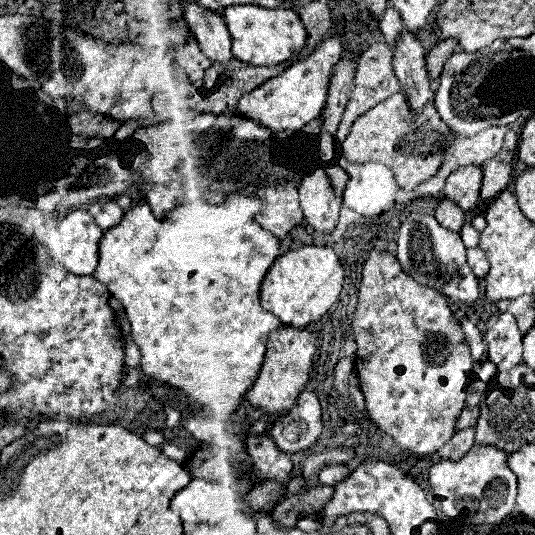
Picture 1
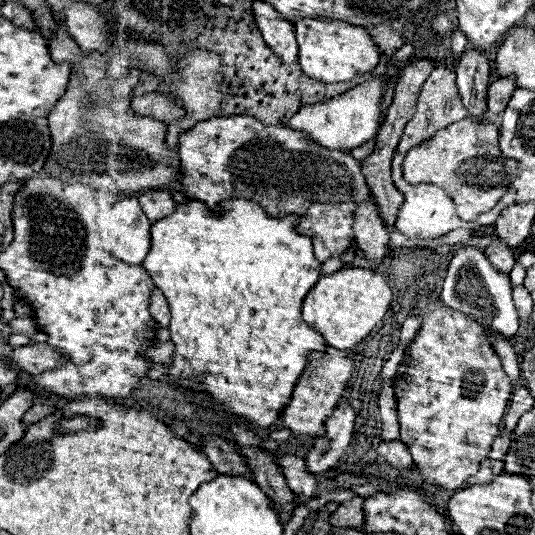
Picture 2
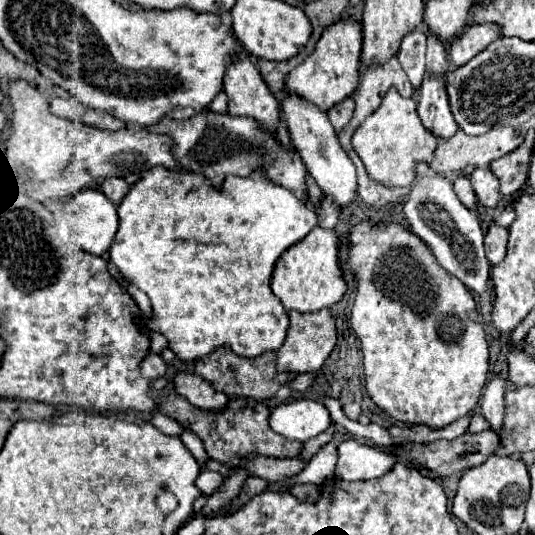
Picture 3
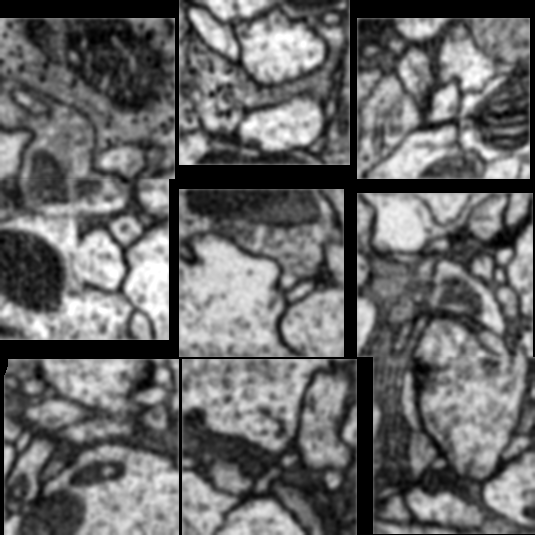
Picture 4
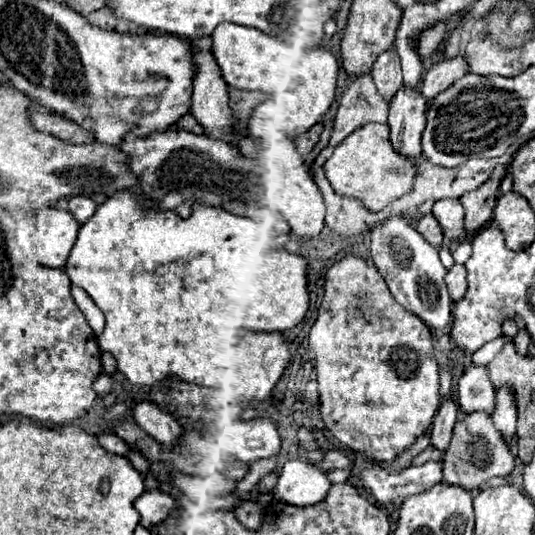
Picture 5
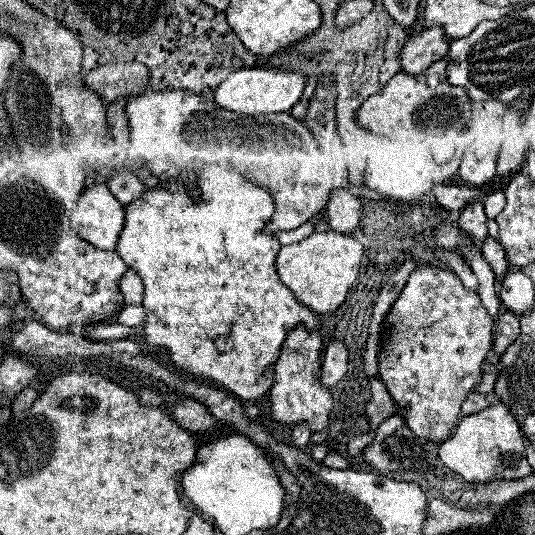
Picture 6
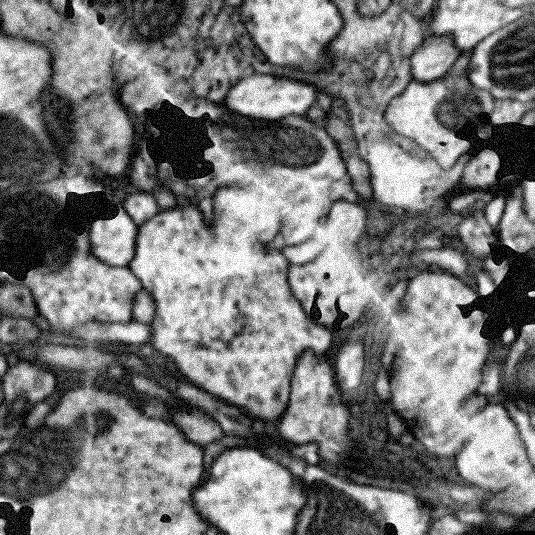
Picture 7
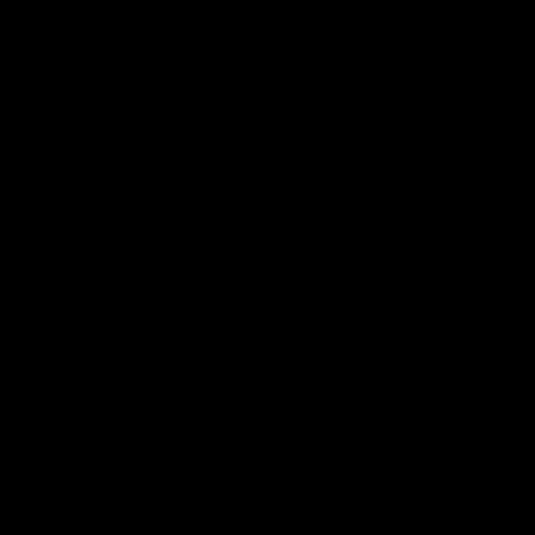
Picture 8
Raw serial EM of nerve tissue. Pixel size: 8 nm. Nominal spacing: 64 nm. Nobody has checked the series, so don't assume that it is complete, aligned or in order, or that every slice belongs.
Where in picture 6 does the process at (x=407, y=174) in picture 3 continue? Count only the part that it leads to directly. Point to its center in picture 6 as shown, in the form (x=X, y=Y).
(x=428, y=116)

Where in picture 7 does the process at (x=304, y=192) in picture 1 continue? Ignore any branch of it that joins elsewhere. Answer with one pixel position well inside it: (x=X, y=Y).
(x=347, y=224)

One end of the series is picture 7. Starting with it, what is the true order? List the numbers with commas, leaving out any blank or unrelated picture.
7, 6, 4, 2, 1, 5, 3

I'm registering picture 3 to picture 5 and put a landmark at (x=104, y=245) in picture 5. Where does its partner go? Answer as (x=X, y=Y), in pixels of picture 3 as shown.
(x=144, y=226)

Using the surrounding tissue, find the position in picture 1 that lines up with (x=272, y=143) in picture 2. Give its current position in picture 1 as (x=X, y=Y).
(x=215, y=133)

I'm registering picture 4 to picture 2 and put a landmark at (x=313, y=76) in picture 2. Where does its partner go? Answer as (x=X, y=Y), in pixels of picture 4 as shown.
(x=259, y=78)

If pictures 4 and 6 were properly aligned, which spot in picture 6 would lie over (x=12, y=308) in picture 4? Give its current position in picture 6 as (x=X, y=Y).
(x=5, y=256)

